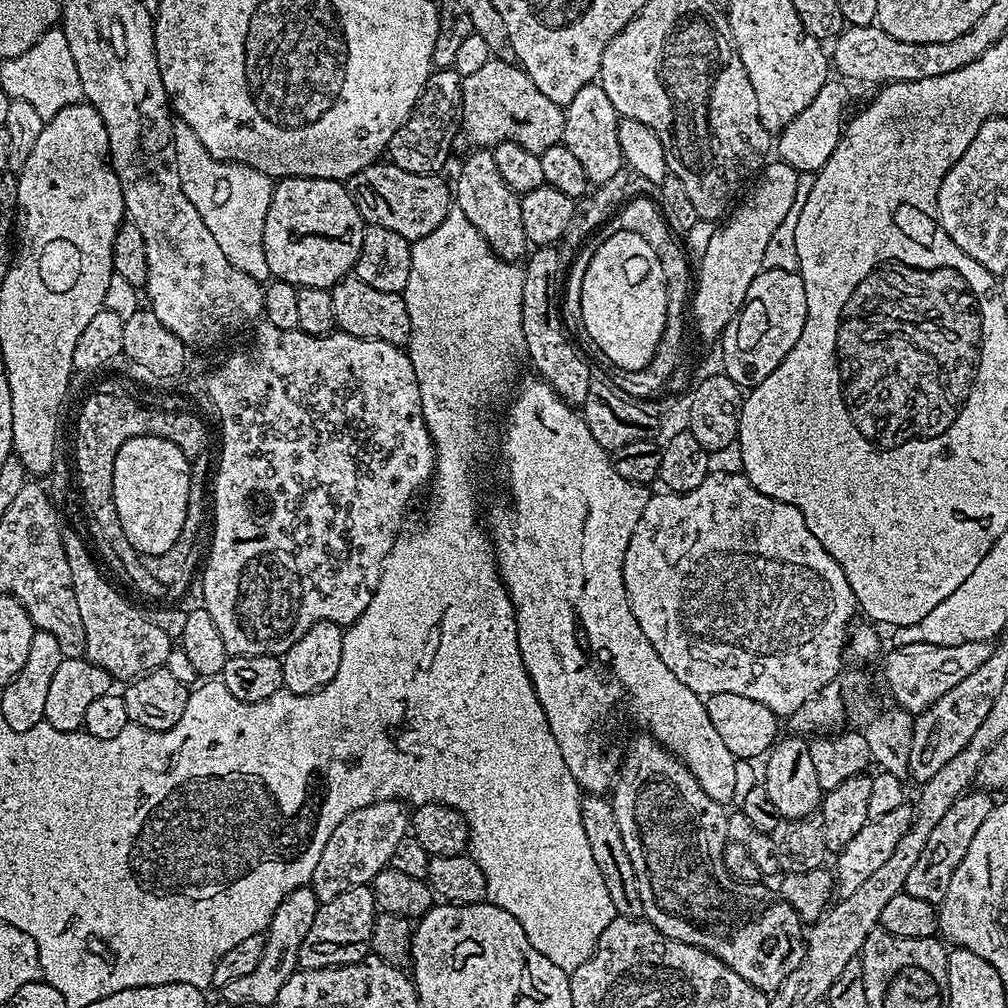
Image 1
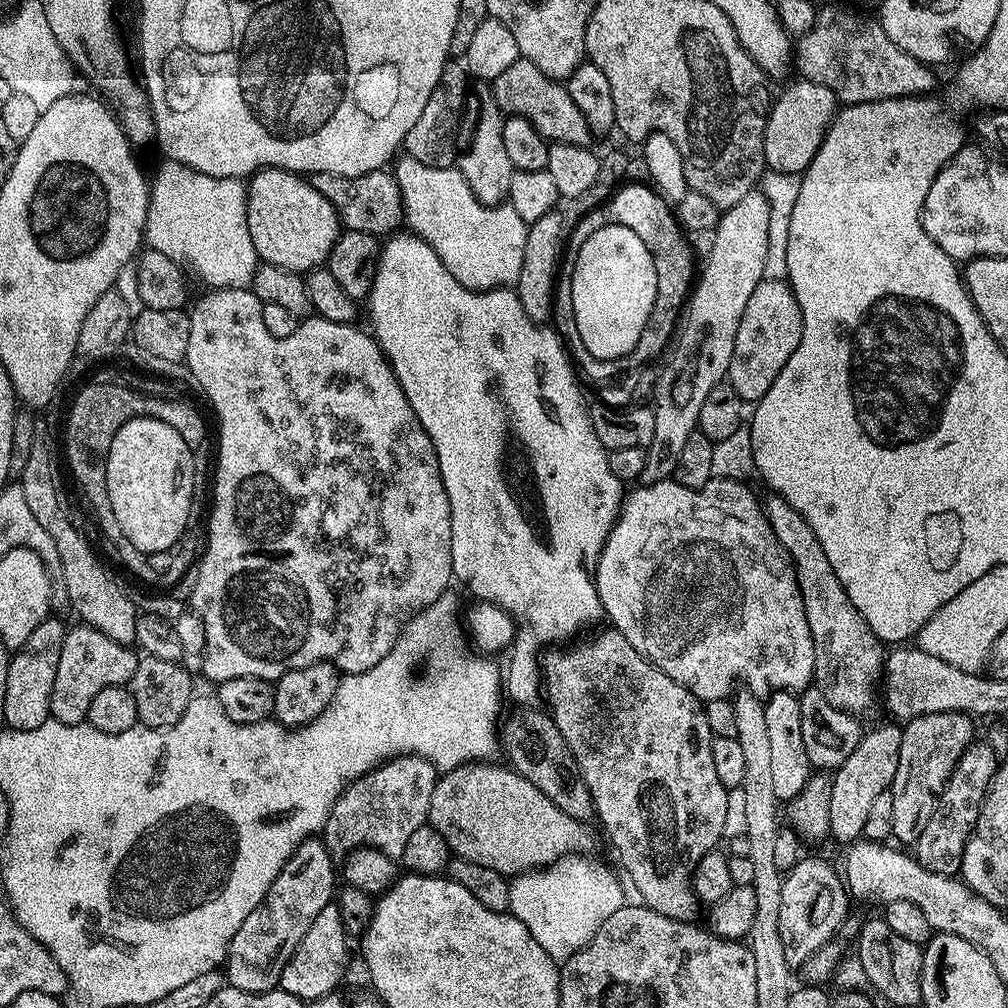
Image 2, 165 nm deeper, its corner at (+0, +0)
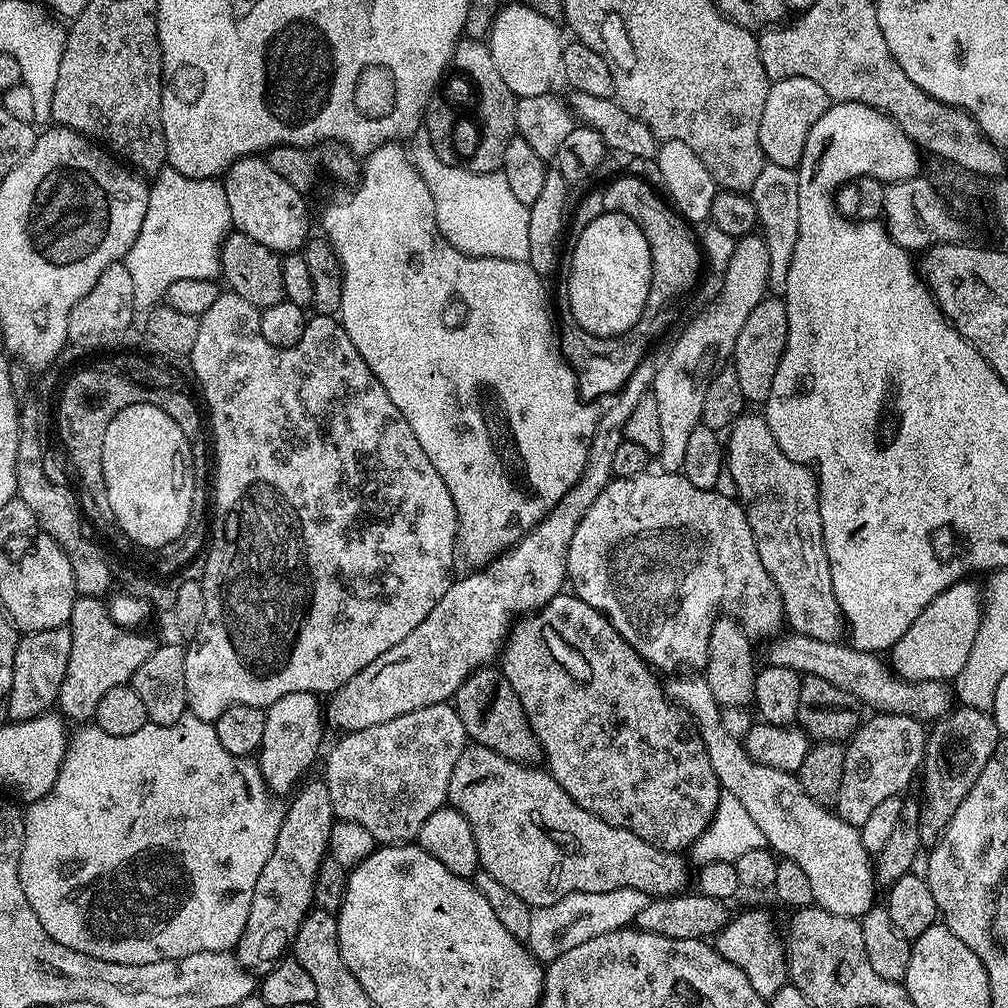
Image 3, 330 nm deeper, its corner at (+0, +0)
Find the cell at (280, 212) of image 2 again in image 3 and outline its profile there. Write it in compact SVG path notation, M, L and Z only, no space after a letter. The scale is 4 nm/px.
M259 155L244 156L228 167L222 177L226 202L230 206L232 228L246 233L254 242L262 242L272 252L300 252L308 233L308 204L305 193L299 192L282 174L270 170L267 159Z

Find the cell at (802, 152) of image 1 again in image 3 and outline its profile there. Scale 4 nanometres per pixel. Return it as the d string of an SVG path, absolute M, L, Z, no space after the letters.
M785 76L773 81L768 87L762 122L759 123L759 145L765 159L771 164L795 169L804 156L805 140L810 129L831 103L826 90L810 78Z

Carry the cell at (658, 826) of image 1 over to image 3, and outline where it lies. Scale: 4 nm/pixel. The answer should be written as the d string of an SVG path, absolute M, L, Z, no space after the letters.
M574 594L558 595L527 618L517 619L513 623L508 639L499 653L498 664L505 678L518 694L518 700L529 720L530 730L536 735L536 741L540 743L540 748L544 751L543 763L547 771L552 773L558 786L562 786L562 790L566 790L566 794L570 794L570 798L578 802L578 806L593 812L607 824L630 830L638 834L638 838L665 850L687 849L704 832L715 815L722 791L718 778L714 774L714 766L710 766L710 758L684 709L669 699L665 692L665 685L661 681L656 681L657 673L632 649L630 642L626 642L622 634L618 634L618 630L608 621L607 616L603 616L597 608L582 602Z

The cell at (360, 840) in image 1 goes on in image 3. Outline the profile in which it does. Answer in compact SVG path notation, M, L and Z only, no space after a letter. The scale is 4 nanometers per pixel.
M448 702L410 710L410 714L390 718L390 722L382 722L366 730L341 735L339 739L329 750L322 773L323 782L330 790L333 817L366 826L380 846L415 841L422 830L422 822L426 822L434 810L445 807L454 762L458 762L470 740L459 714Z

